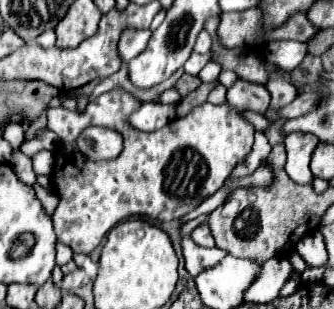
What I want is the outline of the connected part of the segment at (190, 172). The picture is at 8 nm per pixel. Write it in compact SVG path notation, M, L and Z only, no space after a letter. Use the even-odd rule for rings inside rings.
M238 79L229 87L229 97L232 97L231 103L227 105L211 105L205 103L201 107L195 107L191 115L183 119L171 121L167 127L153 131L153 133L141 133L135 131L125 123L123 117L129 117L133 111L139 109L139 101L133 99L129 93L115 89L109 93L99 95L95 101L89 101L85 113L77 111L67 111L63 107L49 109L47 117L49 123L47 127L57 133L59 137L59 153L57 153L57 163L55 163L55 173L53 173L53 187L55 193L59 195L59 207L53 213L53 225L55 225L55 235L59 243L65 243L67 247L73 249L73 253L83 253L91 255L91 251L103 241L103 237L109 233L113 225L127 217L147 217L147 219L157 219L157 221L173 221L183 217L185 213L193 211L203 199L211 197L215 191L219 191L225 183L225 179L231 175L231 171L245 161L245 157L251 153L253 145L253 125L249 125L245 119L241 119L239 111L251 109L263 113L269 103L271 95L263 85L255 85L251 81ZM91 127L109 127L115 129L123 135L123 151L111 159L111 161L87 161L79 151L75 151L75 139L79 133Z

